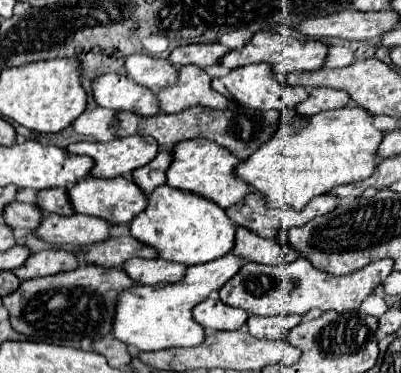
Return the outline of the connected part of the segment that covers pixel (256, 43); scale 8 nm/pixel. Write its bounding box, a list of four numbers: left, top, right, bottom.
[219,31,327,75]

